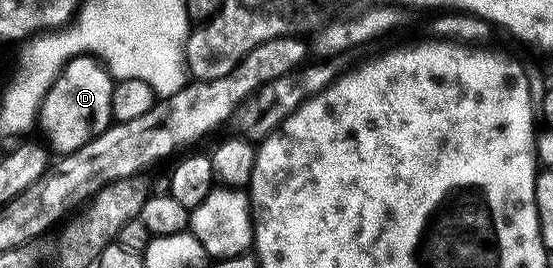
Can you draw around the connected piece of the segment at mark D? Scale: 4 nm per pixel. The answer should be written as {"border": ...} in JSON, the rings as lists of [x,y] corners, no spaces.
{"border":[[[74,58],[63,66],[58,78],[42,97],[36,119],[37,129],[46,137],[45,145],[58,154],[74,154],[85,151],[94,137],[105,135],[112,125],[112,88],[115,79],[97,58]]]}

